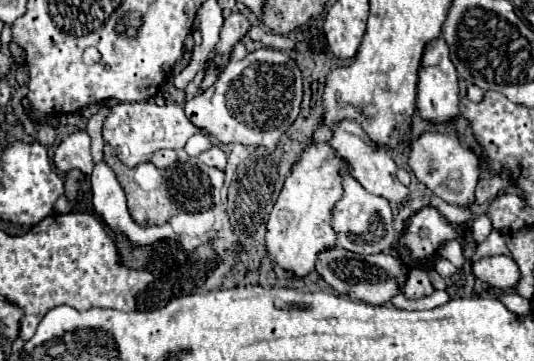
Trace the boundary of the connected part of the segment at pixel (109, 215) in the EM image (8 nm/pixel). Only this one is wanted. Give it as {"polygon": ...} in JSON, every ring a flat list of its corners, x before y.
{"polygon":[[104,160,94,166,92,194,94,194,92,198,94,210,104,218,104,222,114,232,124,232,130,238,130,242,138,246,146,246,146,244,154,244,156,240,176,236,168,222,160,226,142,227,132,220,126,206,124,190,116,180,114,170]]}

